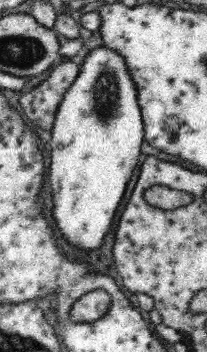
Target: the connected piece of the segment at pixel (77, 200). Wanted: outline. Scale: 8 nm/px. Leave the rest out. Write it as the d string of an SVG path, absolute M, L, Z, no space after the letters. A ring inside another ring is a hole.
M95 47L80 65L79 75L61 101L52 127L49 181L52 189L52 217L62 239L77 249L93 253L109 233L127 183L137 167L144 141L144 121L139 106L138 87L132 78L126 59L111 48Z

